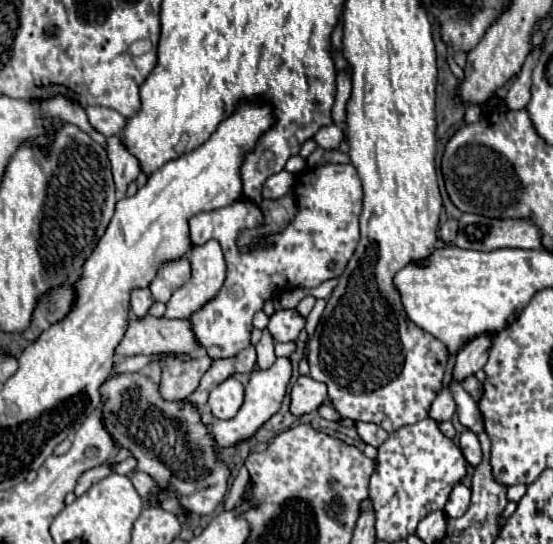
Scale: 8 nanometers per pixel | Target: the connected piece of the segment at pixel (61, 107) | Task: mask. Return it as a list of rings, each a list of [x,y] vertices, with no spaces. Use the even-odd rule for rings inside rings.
[[[55,96],[55,98],[43,100],[43,102],[41,102],[41,108],[43,108],[45,114],[55,116],[57,120],[63,120],[63,122],[71,122],[71,124],[79,126],[81,130],[89,132],[95,142],[105,144],[105,136],[97,134],[97,132],[89,126],[89,120],[87,120],[87,116],[85,116],[85,110],[83,110],[77,102],[65,98],[65,96]]]

